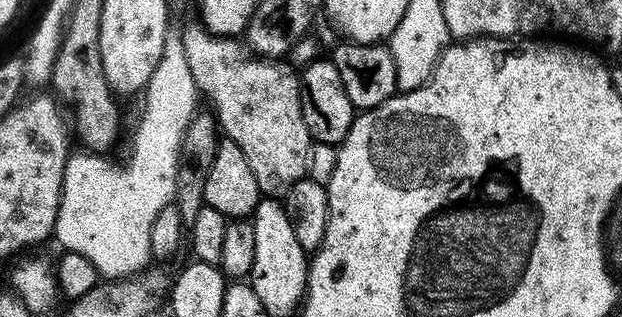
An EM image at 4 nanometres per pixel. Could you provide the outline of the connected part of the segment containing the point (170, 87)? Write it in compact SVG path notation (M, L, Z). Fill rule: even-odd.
M169 26L158 69L154 69L142 98L144 112L132 131L132 144L128 147L128 160L125 163L111 163L104 159L108 157L100 153L84 153L88 155L73 154L64 167L64 191L60 194L55 242L60 242L64 251L82 253L82 257L89 259L105 280L127 279L129 275L135 275L149 266L152 259L150 229L154 225L154 217L158 217L164 206L176 197L176 168L180 165L180 146L190 121L198 114L198 92L194 77L190 77L190 65L186 65L186 49L182 45L179 26Z

